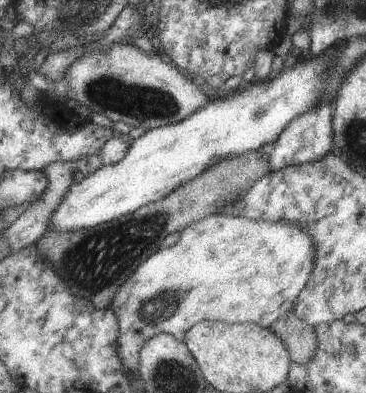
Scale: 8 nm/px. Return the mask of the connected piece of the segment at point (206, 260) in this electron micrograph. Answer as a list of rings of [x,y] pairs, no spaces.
[[[211,214],[208,218],[192,223],[185,231],[182,231],[182,240],[177,245],[170,248],[163,248],[152,258],[149,258],[139,271],[117,292],[115,302],[112,303],[112,309],[116,311],[120,319],[122,334],[120,337],[120,354],[124,360],[126,368],[130,374],[141,374],[142,351],[145,344],[159,334],[167,332],[176,335],[179,339],[185,339],[185,334],[193,329],[199,322],[212,319],[213,321],[224,321],[230,324],[248,324],[253,322],[264,328],[269,328],[279,318],[287,317],[294,313],[293,306],[295,300],[305,284],[309,281],[311,270],[315,261],[315,247],[313,247],[312,237],[307,230],[301,229],[298,225],[285,220],[252,220],[244,217],[225,216]]]

